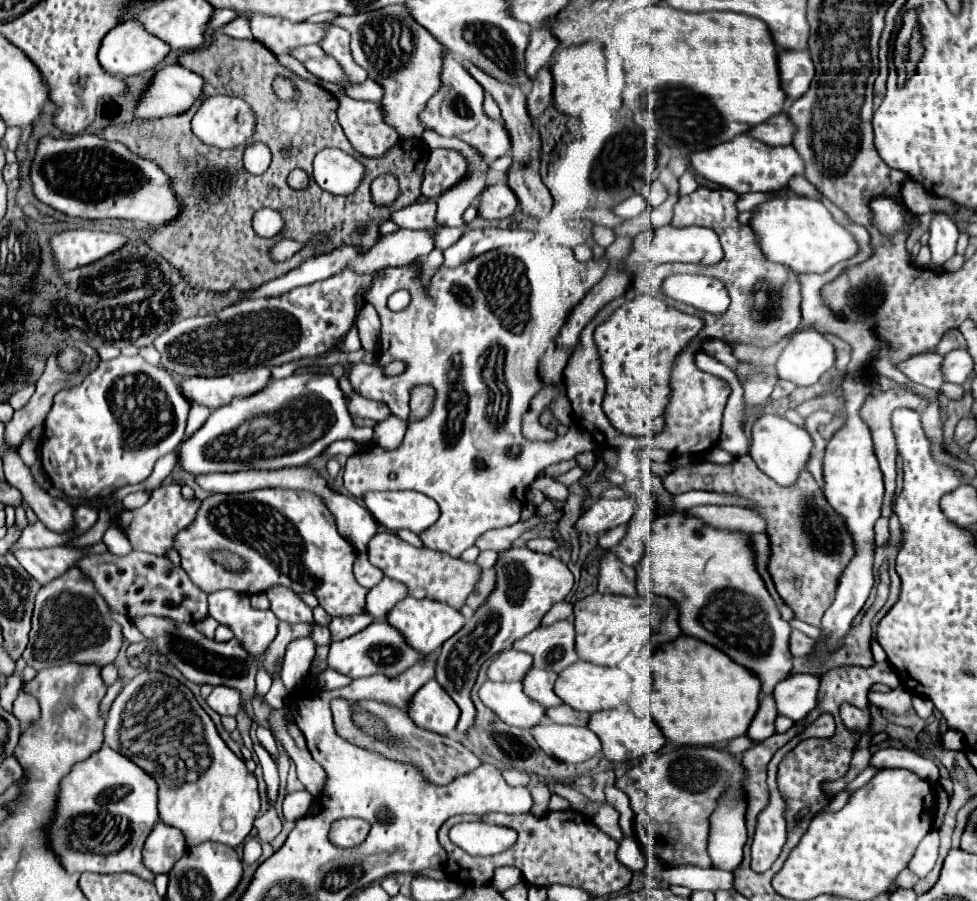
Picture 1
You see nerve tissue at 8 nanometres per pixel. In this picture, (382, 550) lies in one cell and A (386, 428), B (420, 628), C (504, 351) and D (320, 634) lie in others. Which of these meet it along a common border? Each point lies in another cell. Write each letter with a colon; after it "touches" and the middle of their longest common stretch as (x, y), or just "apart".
A: apart
B: touches (434, 599)
C: touches (440, 551)
D: apart

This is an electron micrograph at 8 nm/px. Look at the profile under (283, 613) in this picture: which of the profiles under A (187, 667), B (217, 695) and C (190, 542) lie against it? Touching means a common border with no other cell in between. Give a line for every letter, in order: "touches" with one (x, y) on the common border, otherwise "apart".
A: touches (296, 622)
B: apart
C: touches (284, 586)

